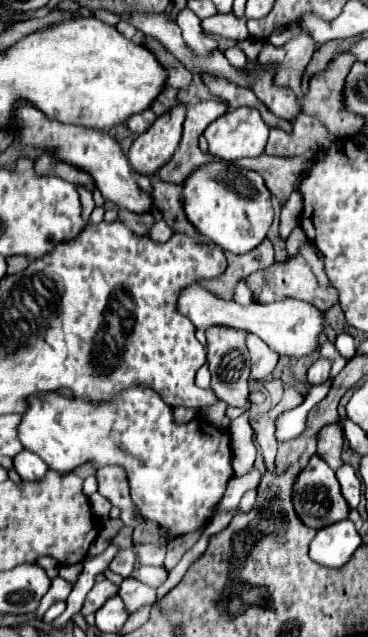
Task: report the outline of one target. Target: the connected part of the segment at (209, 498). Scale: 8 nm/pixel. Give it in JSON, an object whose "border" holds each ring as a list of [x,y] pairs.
{"border":[[[128,387],[108,401],[88,403],[76,397],[62,397],[60,393],[40,393],[30,397],[30,407],[22,415],[18,427],[22,445],[42,457],[46,465],[58,473],[70,473],[72,469],[90,463],[94,469],[106,465],[120,465],[126,469],[130,497],[140,515],[146,521],[154,521],[160,531],[170,537],[182,537],[186,533],[202,529],[212,515],[232,479],[232,449],[228,429],[218,429],[206,419],[196,417],[186,425],[174,423],[172,407],[162,403],[162,397],[150,387]]]}

